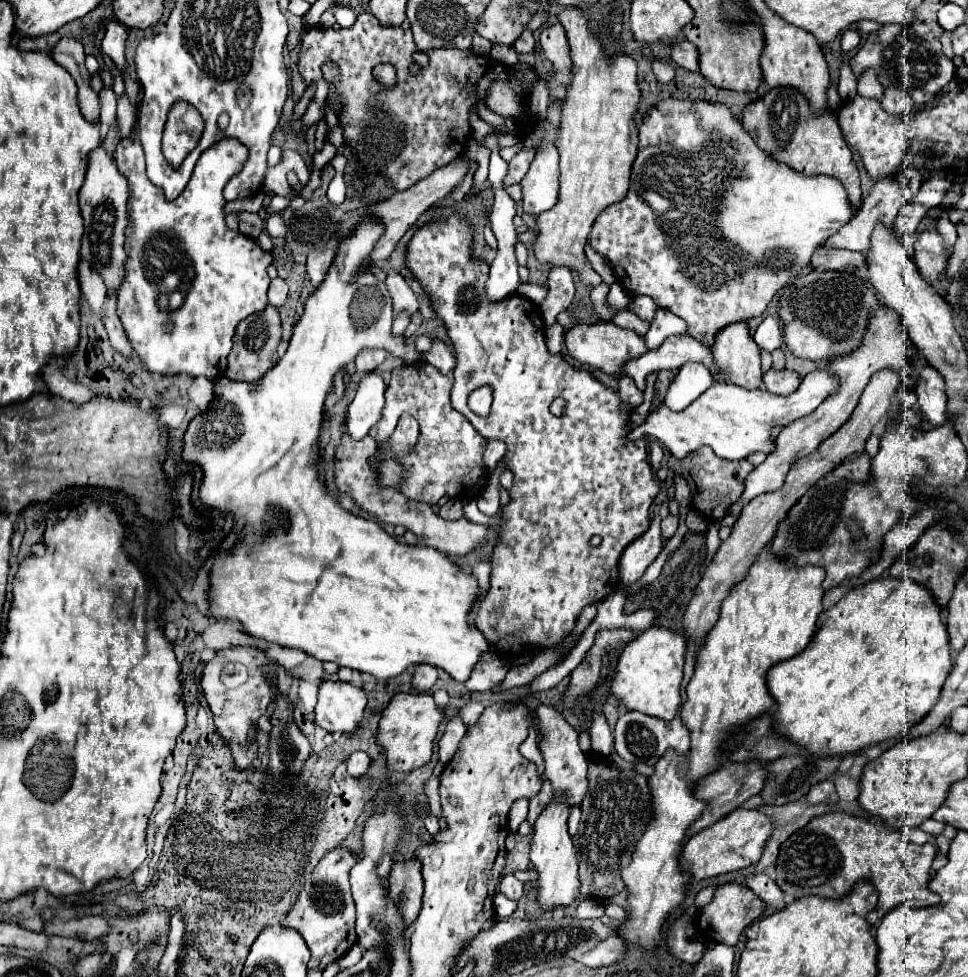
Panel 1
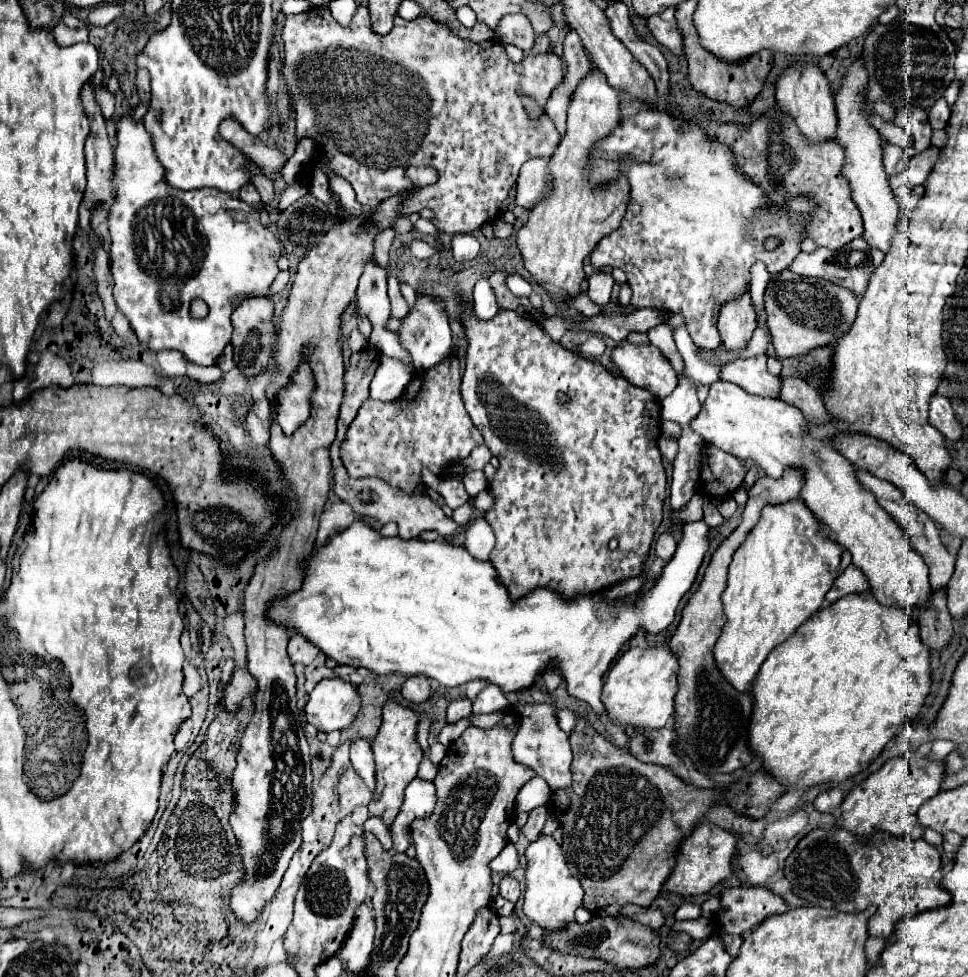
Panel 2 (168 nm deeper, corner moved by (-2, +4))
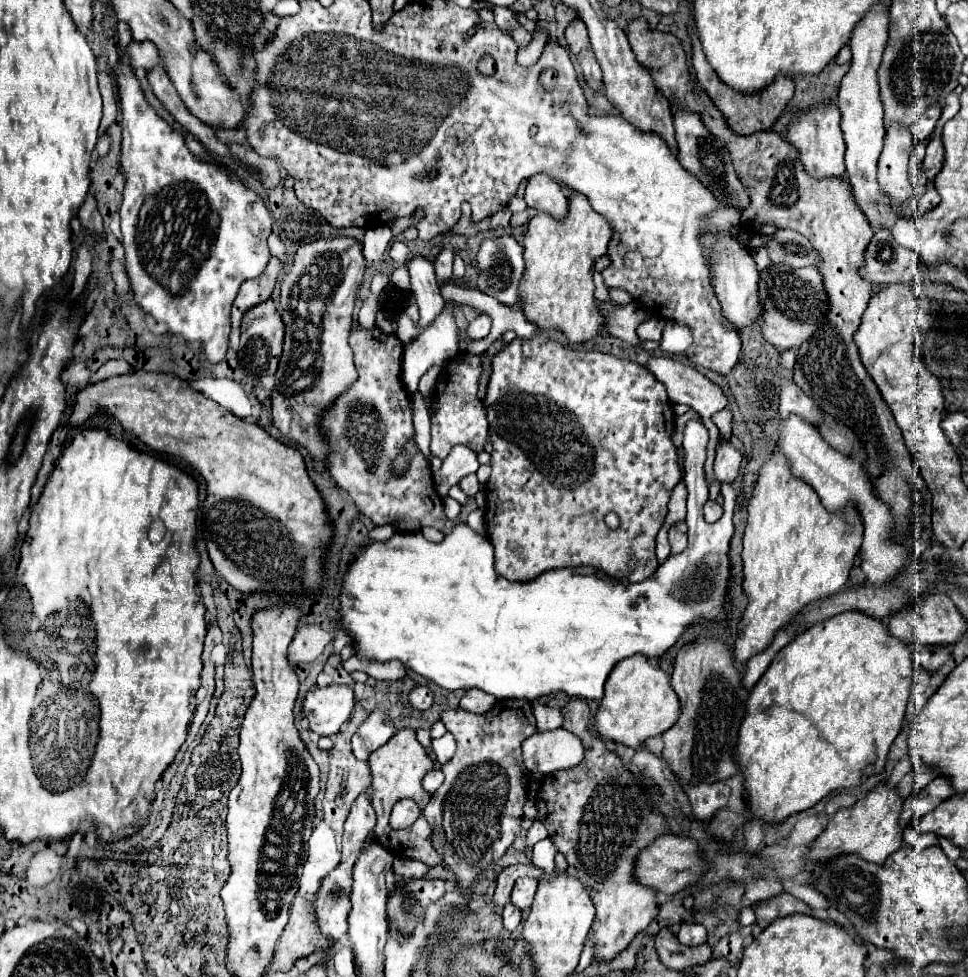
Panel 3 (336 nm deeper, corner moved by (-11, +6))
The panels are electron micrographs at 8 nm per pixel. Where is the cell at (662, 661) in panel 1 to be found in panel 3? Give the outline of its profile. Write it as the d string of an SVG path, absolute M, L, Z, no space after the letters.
M637 654L633 658L625 658L611 670L605 682L605 696L599 702L599 710L595 714L595 730L603 740L637 748L647 738L669 730L677 718L679 700L671 688L669 676L663 670L651 666L643 654Z

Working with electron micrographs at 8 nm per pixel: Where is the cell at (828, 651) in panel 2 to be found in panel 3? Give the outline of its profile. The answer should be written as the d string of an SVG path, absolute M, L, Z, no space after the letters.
M845 612L845 614L837 614L835 618L829 618L805 632L801 632L799 636L793 638L793 642L789 642L785 648L781 648L771 666L767 668L767 672L761 676L761 680L753 686L751 694L749 694L749 702L747 702L747 712L745 718L741 722L741 730L739 730L739 742L737 742L737 766L741 770L741 774L745 776L745 792L747 792L747 804L753 812L755 818L763 820L765 824L781 824L783 820L787 820L791 814L803 812L813 808L821 798L825 798L827 794L841 790L841 788L851 788L851 786L859 786L865 778L879 774L885 766L885 758L889 754L889 748L893 744L893 740L899 734L899 728L903 724L905 718L905 710L907 710L907 700L911 694L911 686L915 680L915 666L913 666L913 654L909 650L909 646L905 646L905 642L891 638L887 632L887 626L881 620L873 620L861 612Z

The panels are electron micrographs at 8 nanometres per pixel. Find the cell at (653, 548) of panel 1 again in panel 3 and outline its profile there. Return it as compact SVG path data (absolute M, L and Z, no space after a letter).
M677 522L669 528L669 544L671 544L671 554L679 554L687 546L687 524Z

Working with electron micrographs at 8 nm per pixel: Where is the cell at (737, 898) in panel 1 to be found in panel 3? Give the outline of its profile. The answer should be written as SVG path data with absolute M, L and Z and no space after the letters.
M783 892L779 896L773 896L773 898L765 900L765 902L761 902L755 908L757 926L767 928L773 920L785 918L785 916L791 916L791 914L797 914L797 912L801 912L801 914L813 914L813 910L805 902L801 902L801 900L793 898L791 894Z

